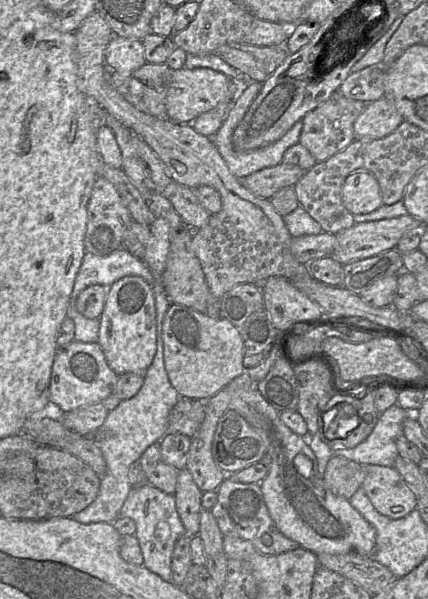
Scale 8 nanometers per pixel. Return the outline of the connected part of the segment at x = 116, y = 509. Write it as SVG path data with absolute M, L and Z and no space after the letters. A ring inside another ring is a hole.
M156 327L156 334L157 334L157 337L156 337L157 338L156 353L155 353L154 359L152 361L152 364L149 366L149 368L145 372L144 382L143 382L141 389L139 390L139 392L134 397L132 397L128 400L122 401L115 409L109 411L103 425L100 426L92 435L84 436L84 437L90 437L93 440L93 442L95 443L95 445L101 450L103 457L105 459L105 462L106 462L106 473L104 476L102 476L100 478L100 488L99 488L99 492L98 492L98 495L95 498L95 500L88 507L86 507L85 509L83 509L80 512L74 514L73 516L71 516L71 518L73 518L75 521L78 521L79 523L82 523L82 524L90 524L90 523L98 523L98 522L105 522L105 523L111 523L112 524L119 516L131 518L135 522L135 525L136 525L136 531L135 531L134 535L136 536L138 543L139 543L139 546L140 546L140 549L141 549L141 553L143 556L143 566L145 568L147 568L148 570L150 570L151 572L160 576L164 581L172 582L171 564L172 564L173 550L174 550L175 544L178 541L178 539L180 539L182 536L187 535L187 532L186 532L186 530L185 530L185 528L184 528L184 526L180 520L178 512L176 510L175 496L162 492L161 490L150 485L148 482L144 482L141 485L137 485L137 486L132 487L129 483L128 475L127 475L129 466L134 461L139 460L141 458L141 456L143 455L143 453L145 452L145 450L150 445L152 445L156 442L159 442L161 440L161 438L165 436L166 430L167 430L168 415L169 415L171 409L174 407L174 405L178 402L179 398L181 397L179 395L179 393L175 390L175 388L171 385L169 378L168 378L168 375L167 375L166 370L165 370L164 356L163 356L164 347L163 347L163 339L162 339L162 327Z

